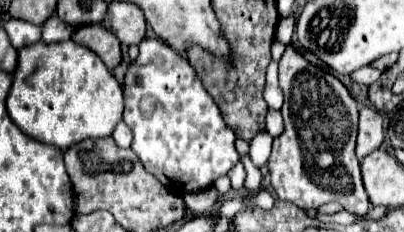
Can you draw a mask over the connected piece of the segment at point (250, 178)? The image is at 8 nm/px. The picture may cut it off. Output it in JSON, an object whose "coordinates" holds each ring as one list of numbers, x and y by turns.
{"coordinates":[[249,155,243,157,241,161,246,169,244,187,249,193,257,193,260,190,260,185,263,178,262,173,260,169,255,167,252,163]]}

